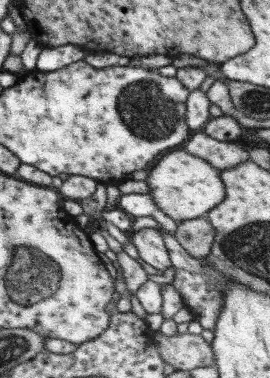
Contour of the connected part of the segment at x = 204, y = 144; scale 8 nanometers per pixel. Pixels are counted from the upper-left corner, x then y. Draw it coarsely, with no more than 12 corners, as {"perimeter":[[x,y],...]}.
{"perimeter":[[202,131],[182,150],[219,171],[249,159],[246,144],[220,142]]}

